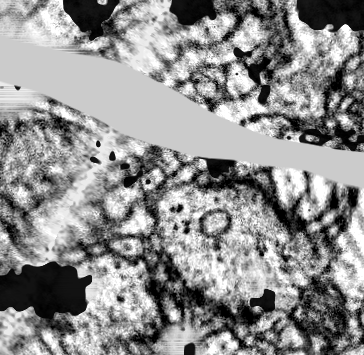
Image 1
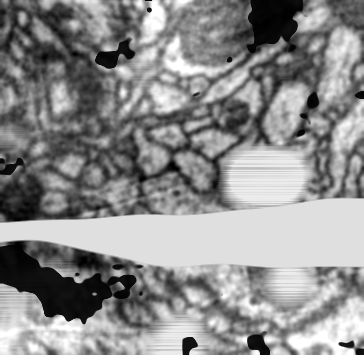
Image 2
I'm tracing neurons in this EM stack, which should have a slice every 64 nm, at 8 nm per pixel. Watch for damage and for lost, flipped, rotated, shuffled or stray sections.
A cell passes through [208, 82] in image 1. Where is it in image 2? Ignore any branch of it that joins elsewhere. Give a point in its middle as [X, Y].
[198, 86]

